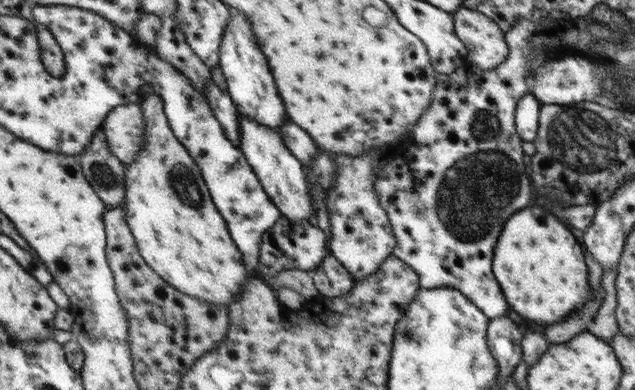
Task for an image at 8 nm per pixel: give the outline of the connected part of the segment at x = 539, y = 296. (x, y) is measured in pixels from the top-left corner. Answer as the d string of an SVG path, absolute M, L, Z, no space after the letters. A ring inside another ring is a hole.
M525 208L525 212L517 212L517 216L505 224L492 268L497 268L497 280L505 284L505 296L509 296L513 312L539 326L549 326L573 316L594 296L581 244L565 224L543 208Z

